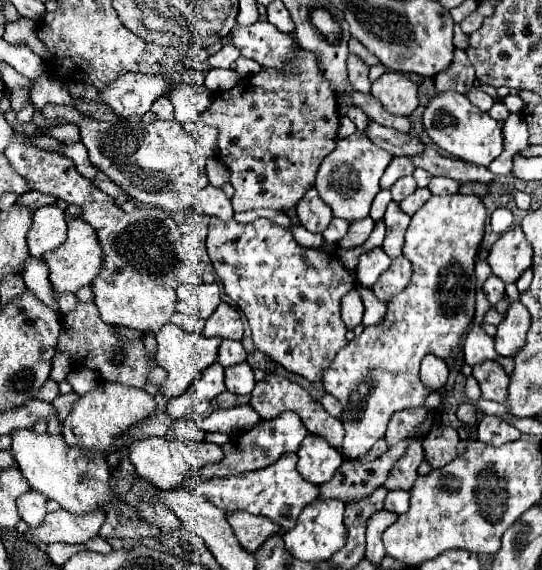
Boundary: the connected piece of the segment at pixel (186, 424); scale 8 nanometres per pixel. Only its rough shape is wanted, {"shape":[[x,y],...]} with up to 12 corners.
{"shape":[[192,418],[174,420],[166,440],[202,442],[204,432]]}

